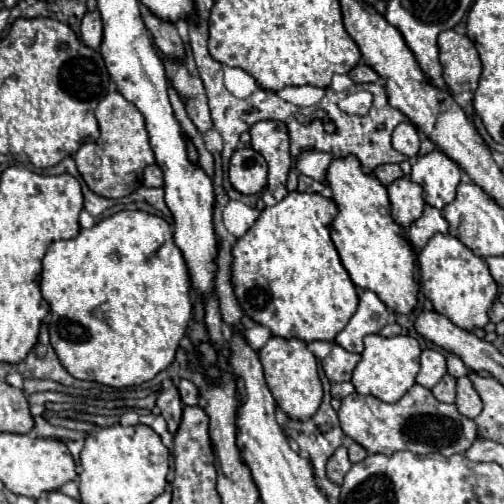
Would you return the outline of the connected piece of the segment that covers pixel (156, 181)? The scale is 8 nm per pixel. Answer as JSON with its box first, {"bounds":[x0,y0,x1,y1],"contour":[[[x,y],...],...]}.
{"bounds":[144,165,164,187],"contour":[[[148,165],[144,171],[144,185],[146,187],[162,187],[164,185],[164,175],[158,165]]]}

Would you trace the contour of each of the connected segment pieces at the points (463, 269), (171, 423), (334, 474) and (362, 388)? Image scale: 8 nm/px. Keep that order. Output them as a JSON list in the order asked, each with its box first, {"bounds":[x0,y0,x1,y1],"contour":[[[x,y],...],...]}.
[{"bounds":[418,233,498,331],"contour":[[[436,233],[428,245],[418,253],[424,295],[432,301],[434,309],[446,315],[454,325],[464,331],[484,329],[490,323],[488,311],[498,297],[498,285],[494,283],[484,259],[476,257],[464,243],[452,235]]]},{"bounds":[158,385,182,433],"contour":[[[174,385],[160,393],[158,409],[160,409],[160,415],[166,419],[170,433],[176,433],[180,419],[182,419],[182,401],[180,401],[180,393]]]},{"bounds":[326,447,352,485],"contour":[[[338,447],[338,449],[334,451],[334,455],[330,457],[328,465],[326,465],[328,479],[330,479],[332,483],[336,483],[336,485],[342,485],[344,475],[348,473],[350,467],[352,467],[352,463],[350,463],[350,459],[348,459],[348,451],[346,451],[346,447]]]},{"bounds":[352,335,420,403],"contour":[[[368,335],[364,337],[364,353],[362,361],[356,365],[352,373],[352,385],[360,395],[372,395],[384,403],[398,401],[414,383],[420,369],[420,343],[414,337],[398,335],[398,337],[382,337]]]}]

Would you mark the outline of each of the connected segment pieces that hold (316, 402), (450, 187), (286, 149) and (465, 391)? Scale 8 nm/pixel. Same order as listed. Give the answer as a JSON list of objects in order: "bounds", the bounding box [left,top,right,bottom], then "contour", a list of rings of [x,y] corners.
[{"bounds":[260,337,322,421],"contour":[[[270,337],[268,343],[260,349],[260,361],[264,367],[266,383],[276,399],[276,405],[292,419],[292,421],[306,421],[310,419],[322,401],[322,383],[318,379],[316,357],[308,351],[306,343],[300,339],[282,339]]]},{"bounds":[410,151,460,209],"contour":[[[432,151],[412,165],[410,179],[422,187],[422,197],[428,205],[442,209],[456,197],[460,183],[460,167],[442,151]]]},{"bounds":[250,121,292,201],"contour":[[[260,121],[250,129],[252,149],[258,151],[268,163],[268,187],[276,201],[282,201],[288,195],[286,179],[292,167],[290,141],[286,125],[280,121]]]},{"bounds":[454,377,482,419],"contour":[[[460,377],[456,381],[456,401],[454,401],[454,405],[468,419],[474,419],[482,411],[482,401],[480,401],[478,393],[474,391],[472,383],[468,381],[468,377]]]}]

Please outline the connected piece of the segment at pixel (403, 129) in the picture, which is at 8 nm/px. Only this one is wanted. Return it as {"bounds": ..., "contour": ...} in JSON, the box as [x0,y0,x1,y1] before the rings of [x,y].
{"bounds":[392,121,420,159],"contour":[[[402,121],[392,133],[392,147],[410,159],[416,157],[420,149],[418,131],[408,121]]]}

